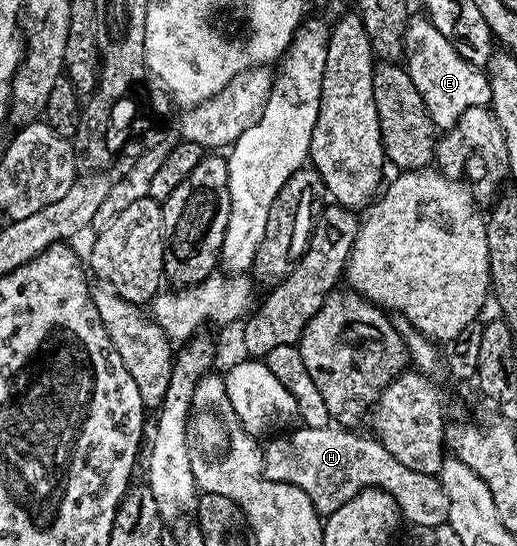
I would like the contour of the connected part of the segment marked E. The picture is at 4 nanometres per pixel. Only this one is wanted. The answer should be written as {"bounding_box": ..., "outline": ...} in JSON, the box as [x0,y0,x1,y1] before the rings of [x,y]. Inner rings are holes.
{"bounding_box":[403,16,490,131],"outline":[[[411,16],[407,20],[403,37],[404,61],[437,130],[447,131],[457,123],[466,109],[489,106],[490,78],[485,70],[468,63],[452,47],[452,43],[438,33],[438,28],[427,16],[421,16]]]}

